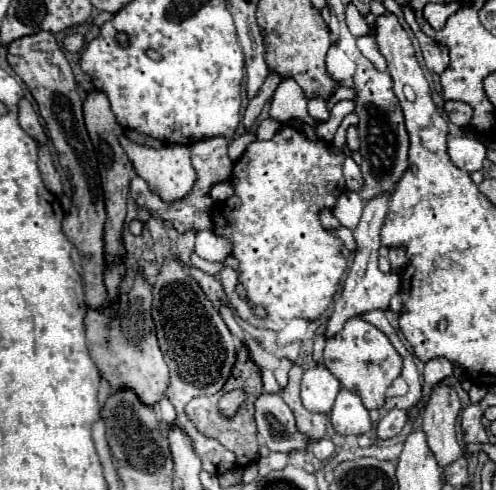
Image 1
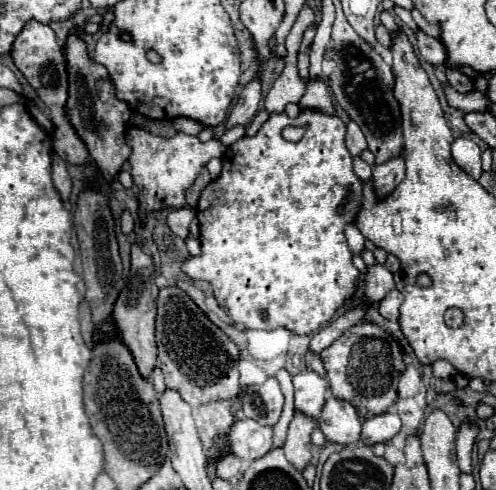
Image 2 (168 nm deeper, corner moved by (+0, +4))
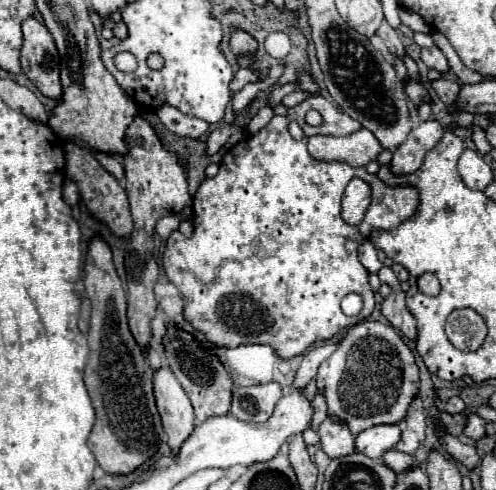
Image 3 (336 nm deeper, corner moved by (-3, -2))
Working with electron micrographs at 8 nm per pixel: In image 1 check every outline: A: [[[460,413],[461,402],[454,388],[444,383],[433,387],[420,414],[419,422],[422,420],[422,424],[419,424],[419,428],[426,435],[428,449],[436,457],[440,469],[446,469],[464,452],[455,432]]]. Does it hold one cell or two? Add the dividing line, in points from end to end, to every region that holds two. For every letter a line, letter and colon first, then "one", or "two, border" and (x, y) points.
A: one

